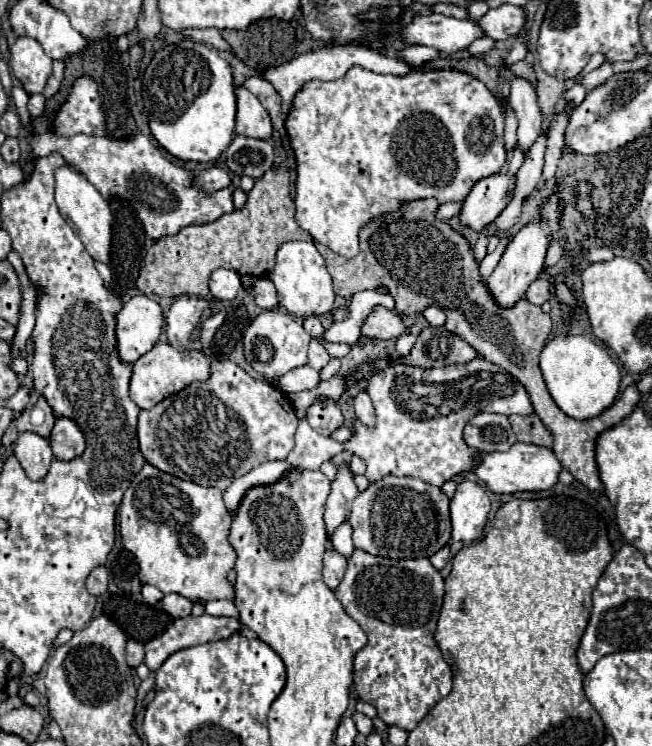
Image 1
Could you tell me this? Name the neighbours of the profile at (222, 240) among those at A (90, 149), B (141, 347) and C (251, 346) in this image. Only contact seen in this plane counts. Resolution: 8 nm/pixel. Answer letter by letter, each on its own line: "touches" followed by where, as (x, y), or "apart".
A: touches (193, 224)
B: touches (144, 294)
C: apart

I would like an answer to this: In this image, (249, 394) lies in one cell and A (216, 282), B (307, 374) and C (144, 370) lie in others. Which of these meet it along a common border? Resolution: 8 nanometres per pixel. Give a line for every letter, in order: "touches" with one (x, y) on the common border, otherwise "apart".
A: apart
B: touches (279, 388)
C: touches (181, 389)

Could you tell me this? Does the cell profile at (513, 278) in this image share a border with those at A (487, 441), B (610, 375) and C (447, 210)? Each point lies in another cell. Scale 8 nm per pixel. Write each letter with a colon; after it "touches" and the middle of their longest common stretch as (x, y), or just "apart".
A: apart
B: apart
C: apart

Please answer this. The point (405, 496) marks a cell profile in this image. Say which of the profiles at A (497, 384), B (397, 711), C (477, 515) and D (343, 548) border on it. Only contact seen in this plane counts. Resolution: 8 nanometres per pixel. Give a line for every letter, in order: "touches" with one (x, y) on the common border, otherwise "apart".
A: touches (407, 476)
B: touches (388, 556)
C: touches (450, 519)
D: touches (351, 533)

